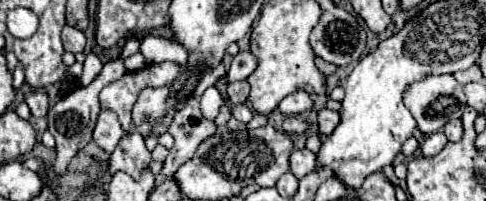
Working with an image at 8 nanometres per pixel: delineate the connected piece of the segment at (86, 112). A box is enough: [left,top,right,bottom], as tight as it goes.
[48,37,140,173]

